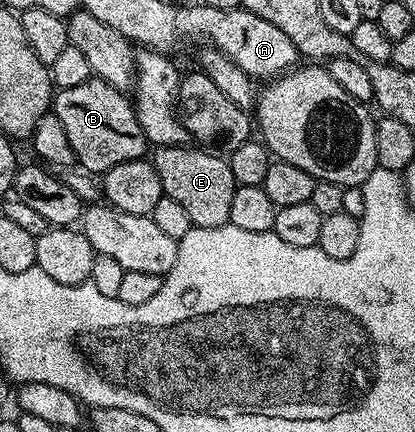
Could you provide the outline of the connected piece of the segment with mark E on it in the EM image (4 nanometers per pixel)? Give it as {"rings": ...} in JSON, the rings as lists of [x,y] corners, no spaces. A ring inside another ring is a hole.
{"rings":[[[195,145],[161,147],[154,153],[156,155],[153,156],[153,162],[161,177],[163,193],[182,205],[189,216],[191,226],[224,226],[229,217],[229,204],[233,201],[233,193],[237,186],[233,169],[229,169],[226,158],[222,154],[212,153]]]}

